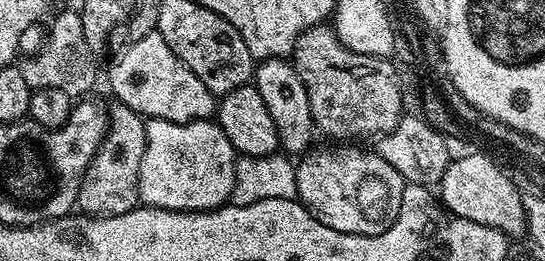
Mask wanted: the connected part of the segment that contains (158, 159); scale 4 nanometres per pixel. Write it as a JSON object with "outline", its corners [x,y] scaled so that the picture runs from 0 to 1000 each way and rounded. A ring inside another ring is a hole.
{"outline":[[[270,456],[266,494],[266,590],[259,602],[253,774],[266,793],[312,808],[393,808],[422,766],[431,720],[435,582],[413,525],[400,467],[363,456],[352,471],[319,471],[294,456]]]}

